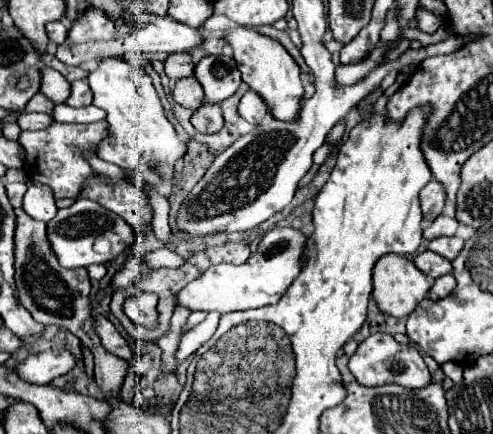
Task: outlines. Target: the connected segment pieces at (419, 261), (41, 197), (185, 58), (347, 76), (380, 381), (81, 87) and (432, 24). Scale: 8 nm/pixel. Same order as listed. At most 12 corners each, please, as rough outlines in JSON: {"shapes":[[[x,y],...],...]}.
{"shapes":[[[423,251],[415,257],[415,265],[427,277],[451,273],[451,261]],[[27,181],[23,209],[49,223],[57,213],[51,189]],[[189,53],[165,59],[165,73],[173,81],[193,75]],[[375,49],[365,61],[339,65],[337,83],[361,81],[383,57],[385,49]],[[387,333],[369,335],[349,359],[359,385],[423,389],[421,353]],[[87,81],[71,83],[71,95],[65,101],[71,107],[91,105]],[[425,7],[416,12],[419,29],[433,35],[441,21]]]}

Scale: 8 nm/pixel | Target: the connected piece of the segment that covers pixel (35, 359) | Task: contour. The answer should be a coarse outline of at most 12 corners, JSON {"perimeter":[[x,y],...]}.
{"perimeter":[[67,349],[43,351],[15,371],[29,383],[51,383],[75,367]]}

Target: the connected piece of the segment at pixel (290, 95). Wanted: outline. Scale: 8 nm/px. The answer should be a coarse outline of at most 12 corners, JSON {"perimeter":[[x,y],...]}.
{"perimeter":[[247,27],[225,33],[243,81],[279,121],[301,109],[299,65]]}

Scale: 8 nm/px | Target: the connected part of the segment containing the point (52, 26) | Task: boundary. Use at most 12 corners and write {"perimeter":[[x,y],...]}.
{"perimeter":[[61,21],[47,25],[49,41],[61,45],[67,37],[67,27]]}

